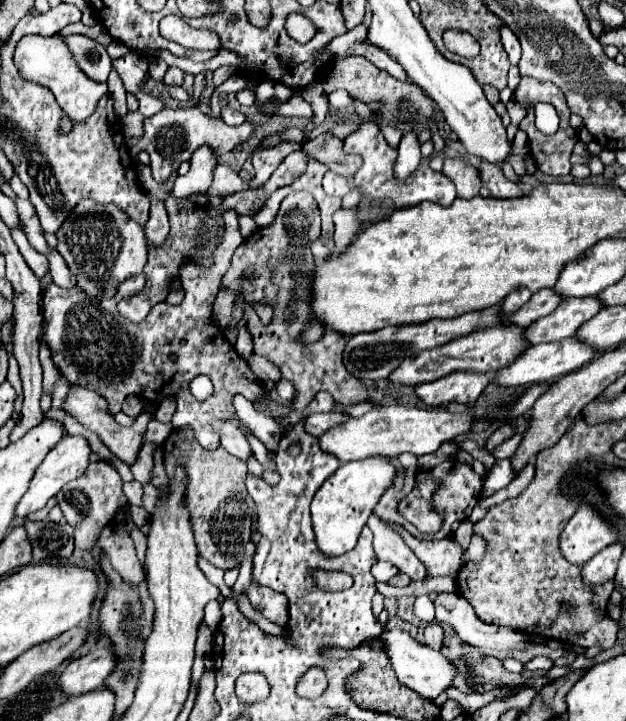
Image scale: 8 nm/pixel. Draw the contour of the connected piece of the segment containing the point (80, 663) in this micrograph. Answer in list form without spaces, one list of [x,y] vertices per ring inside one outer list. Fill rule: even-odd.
[[[98,645],[84,657],[72,659],[62,675],[56,679],[56,685],[64,695],[76,697],[88,691],[102,687],[104,679],[114,671],[116,657],[108,645]]]

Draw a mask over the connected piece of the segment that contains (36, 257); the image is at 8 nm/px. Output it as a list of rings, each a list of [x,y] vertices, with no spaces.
[[[14,229],[14,231],[12,231],[12,237],[14,237],[14,241],[16,241],[20,253],[24,255],[28,267],[32,269],[32,273],[34,273],[38,279],[42,279],[42,277],[46,275],[46,271],[48,271],[48,259],[46,259],[42,253],[36,253],[34,247],[30,247],[28,237],[26,237],[20,229]]]

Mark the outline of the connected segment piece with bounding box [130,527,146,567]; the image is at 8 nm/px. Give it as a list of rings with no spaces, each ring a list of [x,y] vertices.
[[[134,527],[134,529],[130,531],[130,535],[132,535],[132,539],[134,539],[136,555],[138,555],[140,563],[142,563],[142,567],[144,567],[144,555],[146,555],[146,535],[144,535],[138,527]]]

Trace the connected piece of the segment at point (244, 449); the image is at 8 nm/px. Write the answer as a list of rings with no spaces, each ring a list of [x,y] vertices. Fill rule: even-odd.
[[[232,421],[220,423],[220,435],[222,435],[220,437],[222,447],[226,451],[230,451],[234,457],[238,457],[240,461],[248,461],[252,457],[252,449],[250,449],[248,439],[240,433],[240,429]]]

